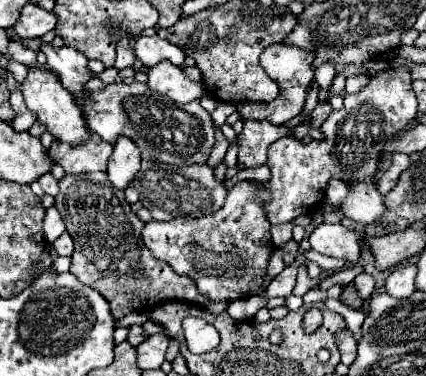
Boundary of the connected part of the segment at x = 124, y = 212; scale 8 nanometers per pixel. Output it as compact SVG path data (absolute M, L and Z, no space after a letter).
M105 172L65 174L59 180L55 206L75 244L71 254L71 274L85 286L95 288L109 302L113 318L119 320L135 310L151 310L167 300L189 302L211 312L211 302L197 292L191 278L179 276L165 262L151 258L151 252L141 238L145 222L131 210L125 200L125 190L115 188Z

